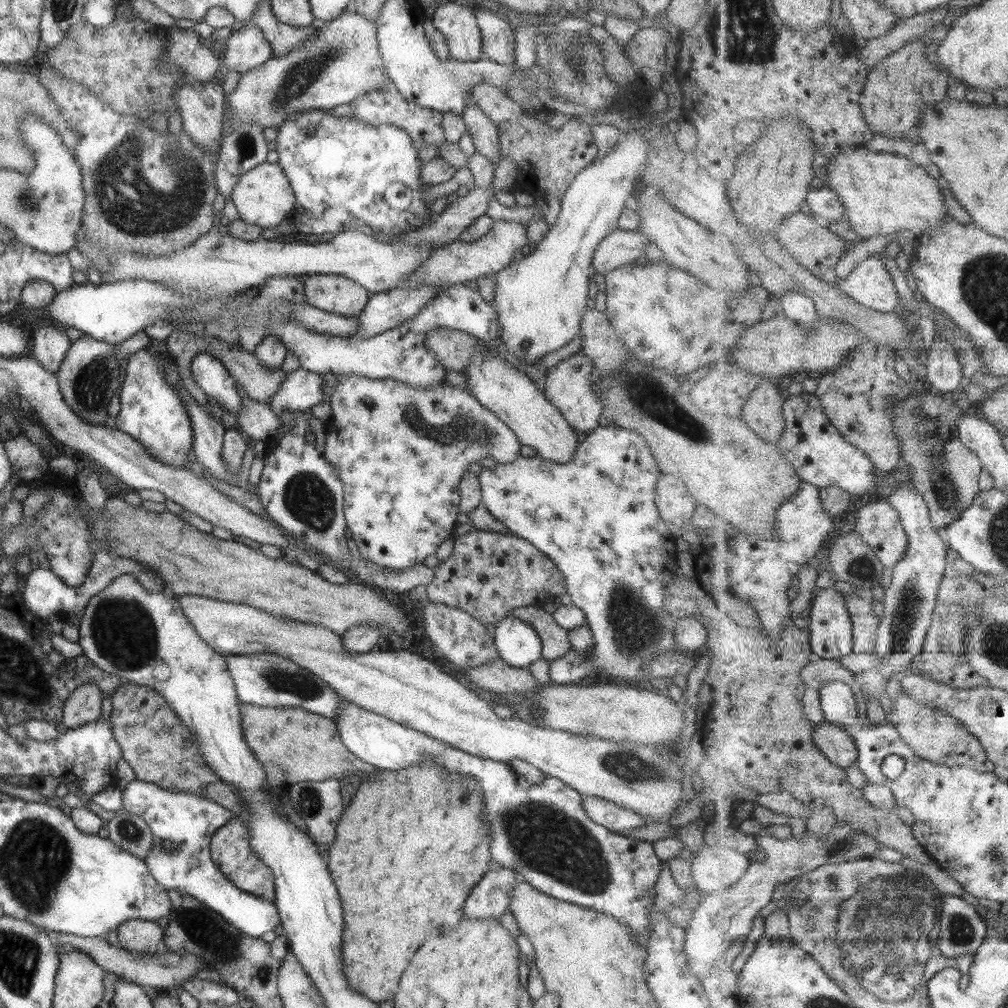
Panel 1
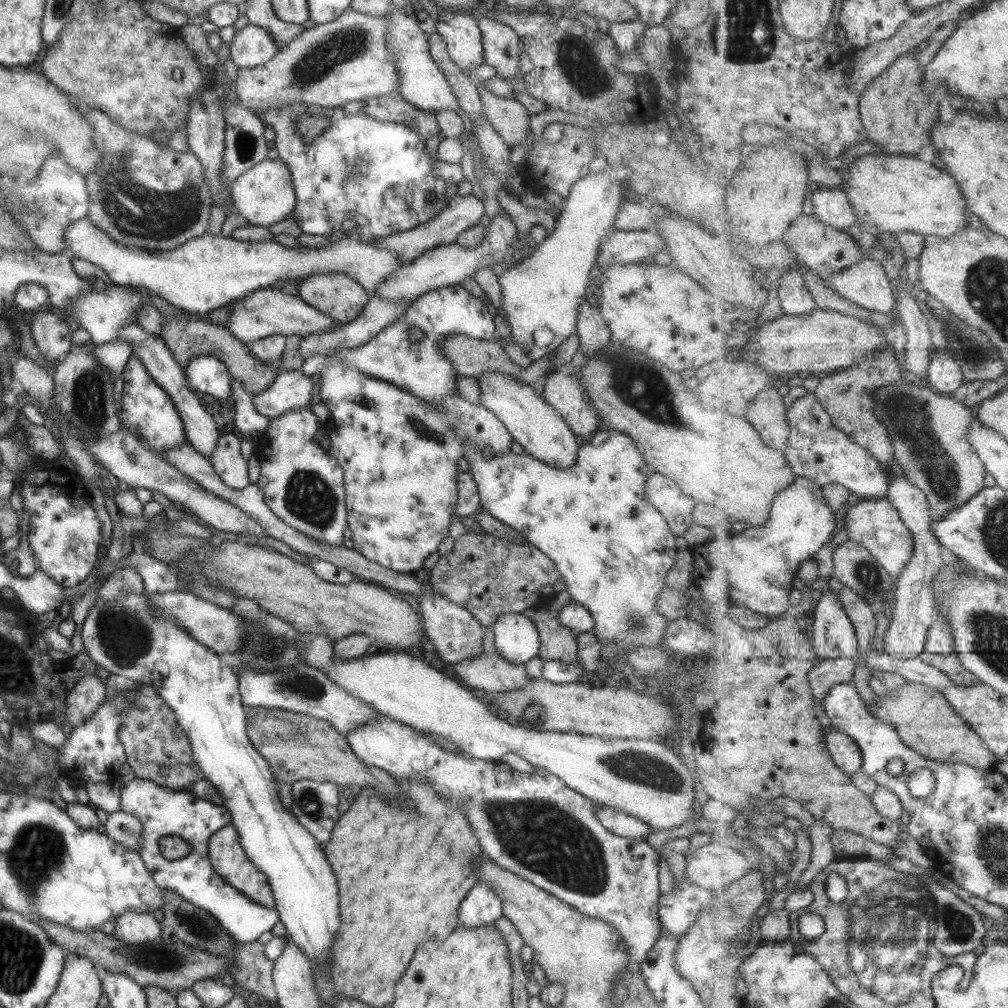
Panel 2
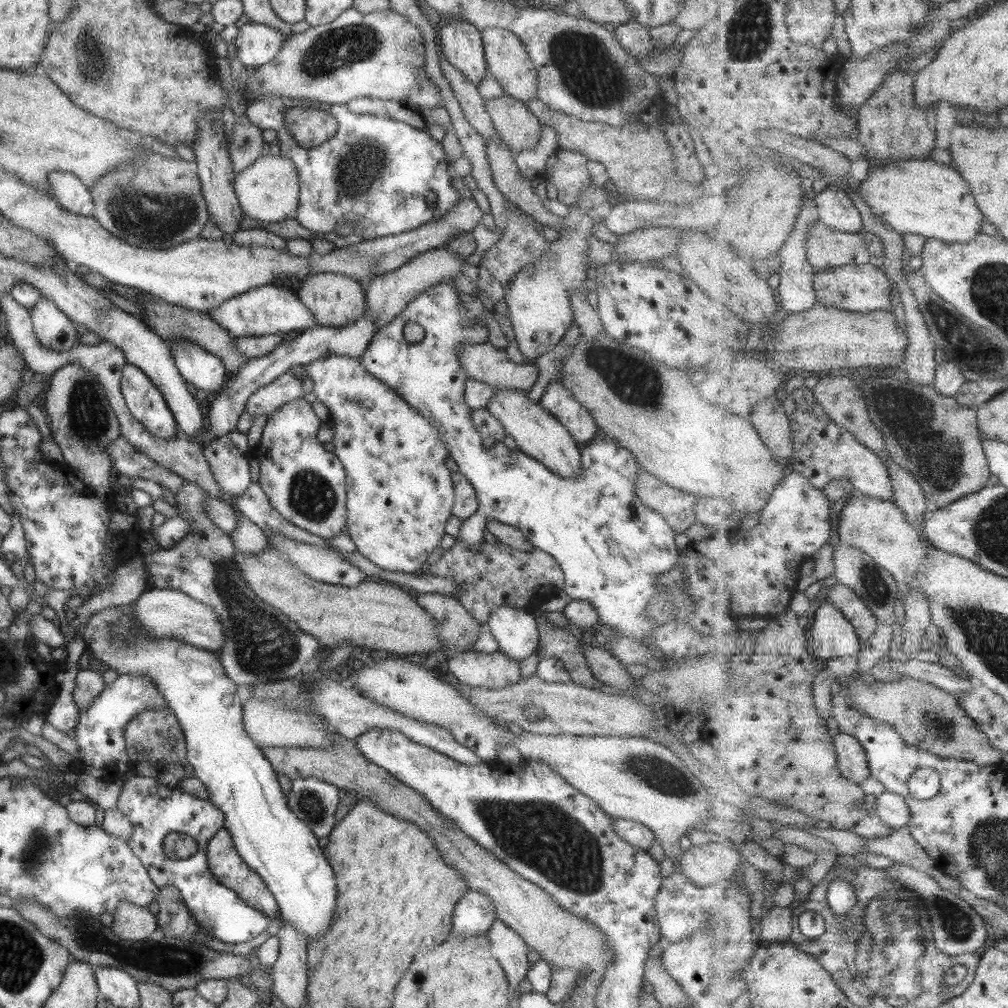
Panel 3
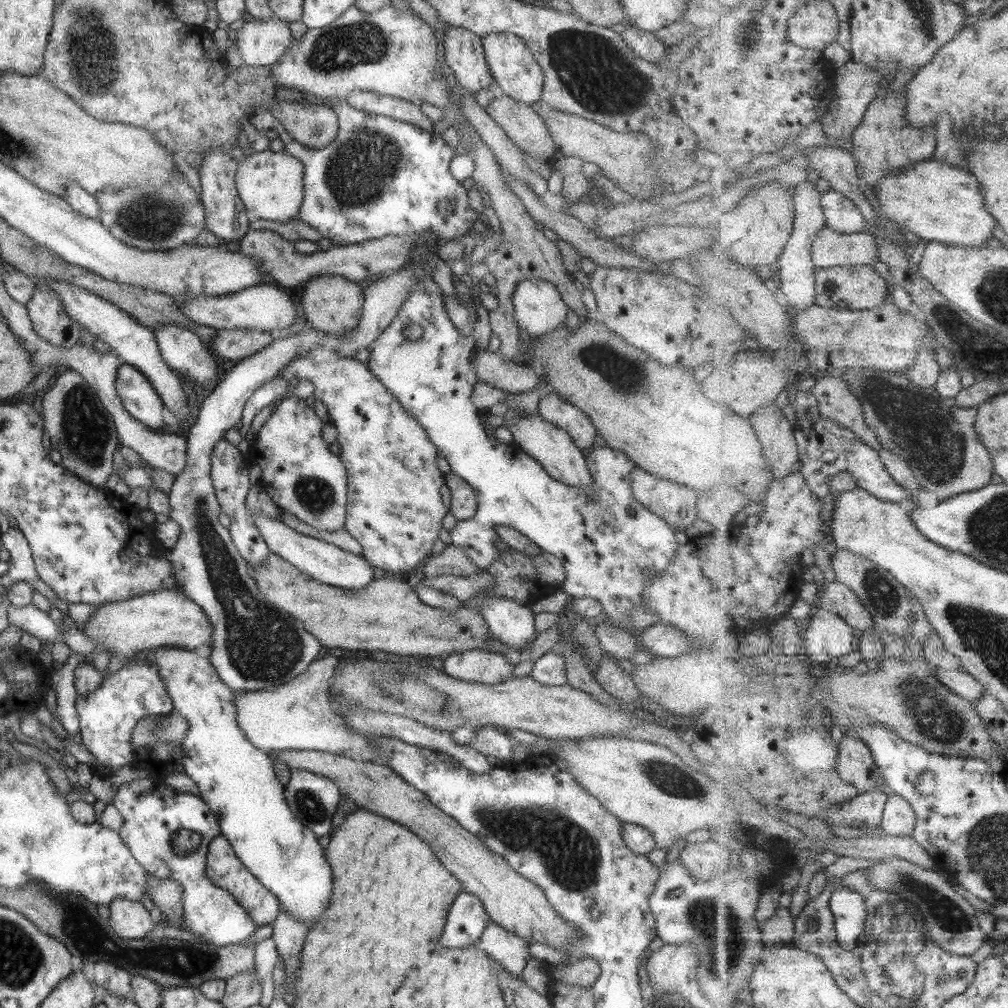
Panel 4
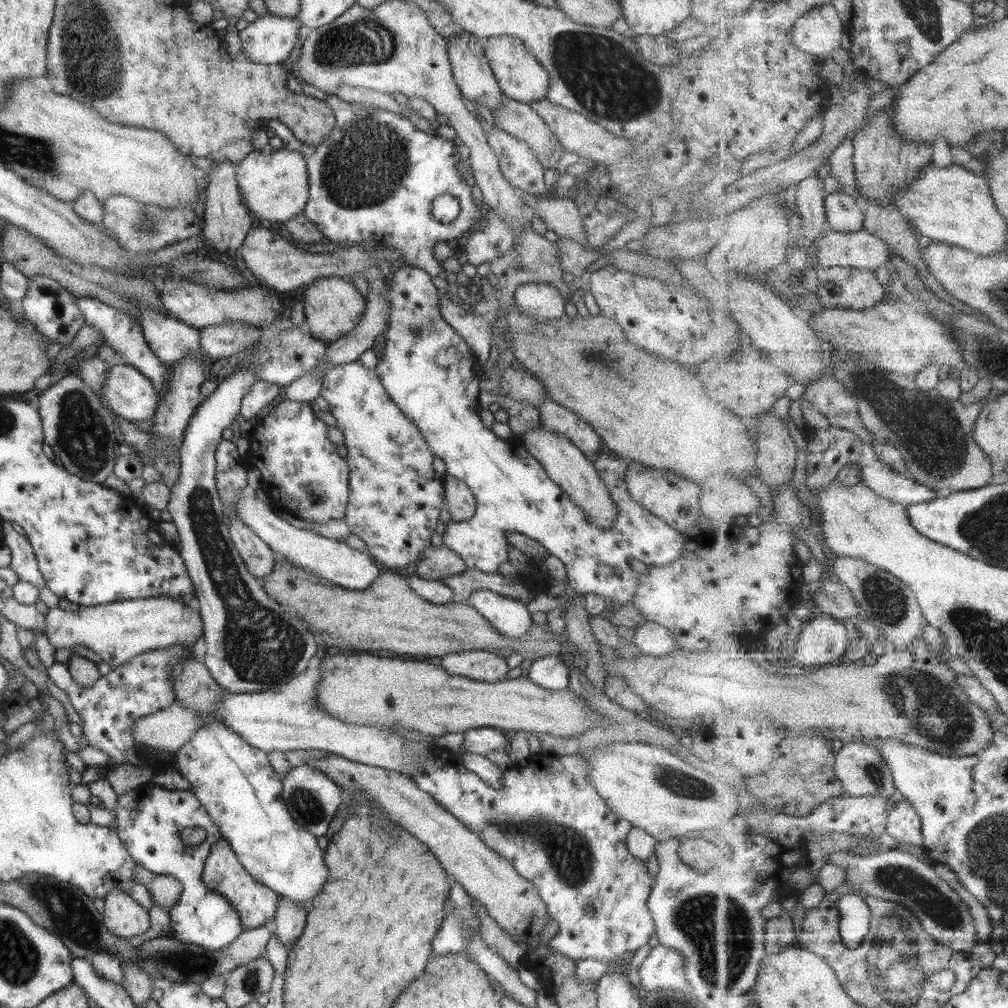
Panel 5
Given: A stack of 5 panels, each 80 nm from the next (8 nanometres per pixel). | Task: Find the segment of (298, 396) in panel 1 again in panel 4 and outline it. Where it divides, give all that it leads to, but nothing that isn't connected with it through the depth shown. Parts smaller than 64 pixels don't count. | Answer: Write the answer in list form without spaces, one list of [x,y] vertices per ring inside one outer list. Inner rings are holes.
[[[275,377],[273,380],[262,384],[245,401],[242,417],[240,418],[242,426],[238,430],[241,441],[235,446],[239,453],[245,454],[249,450],[250,445],[248,445],[245,439],[245,433],[251,420],[253,420],[253,416],[255,416],[261,408],[269,406],[273,400],[284,398],[284,394],[287,394],[287,390],[289,390],[289,382],[287,381],[287,378]]]

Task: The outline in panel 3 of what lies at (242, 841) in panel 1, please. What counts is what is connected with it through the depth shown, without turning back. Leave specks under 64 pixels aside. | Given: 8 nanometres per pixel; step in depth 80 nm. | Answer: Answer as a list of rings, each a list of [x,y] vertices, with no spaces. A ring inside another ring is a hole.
[[[221,828],[212,836],[206,846],[207,866],[216,881],[239,895],[249,906],[255,907],[261,914],[266,914],[270,919],[277,916],[278,908],[271,894],[258,874],[255,874],[250,866],[237,854],[236,848],[231,844],[231,838],[225,828]]]

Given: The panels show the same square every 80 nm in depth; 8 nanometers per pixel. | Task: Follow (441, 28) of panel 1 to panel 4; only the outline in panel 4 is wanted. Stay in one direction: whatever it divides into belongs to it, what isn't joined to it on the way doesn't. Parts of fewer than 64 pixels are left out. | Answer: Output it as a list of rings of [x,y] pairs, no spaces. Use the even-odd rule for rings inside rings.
[[[449,25],[443,33],[445,64],[454,75],[451,82],[475,94],[493,82],[484,59],[482,38],[458,26]]]

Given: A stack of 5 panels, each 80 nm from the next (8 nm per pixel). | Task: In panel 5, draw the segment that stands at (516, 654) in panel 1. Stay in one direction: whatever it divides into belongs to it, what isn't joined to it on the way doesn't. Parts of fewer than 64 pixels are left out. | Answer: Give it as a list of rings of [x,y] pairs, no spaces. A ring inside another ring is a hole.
[[[478,590],[463,602],[473,607],[501,636],[519,638],[532,627],[530,612],[518,600]]]

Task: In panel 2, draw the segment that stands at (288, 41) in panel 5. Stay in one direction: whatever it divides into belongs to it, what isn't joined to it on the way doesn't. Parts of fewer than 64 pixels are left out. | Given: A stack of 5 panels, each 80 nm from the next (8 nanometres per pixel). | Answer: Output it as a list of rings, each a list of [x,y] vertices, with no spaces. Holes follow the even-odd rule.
[[[253,24],[236,30],[231,42],[226,46],[229,50],[228,60],[239,69],[251,69],[262,65],[279,49],[266,30]]]

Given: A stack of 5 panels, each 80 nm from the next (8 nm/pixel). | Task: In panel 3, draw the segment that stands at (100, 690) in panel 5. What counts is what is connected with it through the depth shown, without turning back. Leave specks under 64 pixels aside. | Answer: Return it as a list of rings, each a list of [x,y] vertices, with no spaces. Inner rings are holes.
[[[119,674],[112,685],[104,687],[98,698],[93,700],[89,709],[79,713],[79,723],[72,737],[78,748],[79,756],[73,758],[75,772],[87,773],[93,779],[103,778],[107,772],[123,772],[129,768],[129,757],[124,747],[123,726],[129,718],[141,710],[167,708],[167,702],[150,681],[148,676],[140,674]]]

